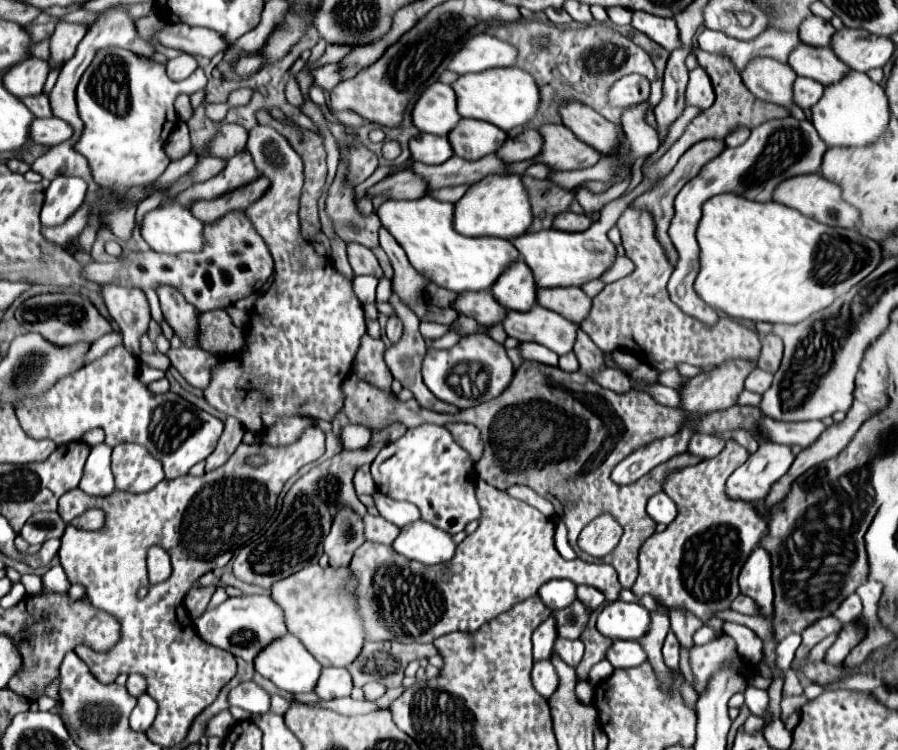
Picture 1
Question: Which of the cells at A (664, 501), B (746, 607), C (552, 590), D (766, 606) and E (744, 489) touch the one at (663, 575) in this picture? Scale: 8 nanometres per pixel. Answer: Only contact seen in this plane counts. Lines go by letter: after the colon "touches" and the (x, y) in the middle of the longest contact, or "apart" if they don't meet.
A: touches (674, 503)
B: touches (732, 600)
C: apart
D: touches (741, 567)
E: touches (726, 480)

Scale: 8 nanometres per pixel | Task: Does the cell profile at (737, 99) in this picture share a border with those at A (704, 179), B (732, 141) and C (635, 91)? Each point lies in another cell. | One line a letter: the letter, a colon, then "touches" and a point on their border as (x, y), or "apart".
A: touches (770, 119)
B: touches (737, 129)
C: apart

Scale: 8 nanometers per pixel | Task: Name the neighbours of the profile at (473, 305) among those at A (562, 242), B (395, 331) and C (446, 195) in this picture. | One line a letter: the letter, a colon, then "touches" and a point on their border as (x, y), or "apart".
A: apart
B: apart
C: apart

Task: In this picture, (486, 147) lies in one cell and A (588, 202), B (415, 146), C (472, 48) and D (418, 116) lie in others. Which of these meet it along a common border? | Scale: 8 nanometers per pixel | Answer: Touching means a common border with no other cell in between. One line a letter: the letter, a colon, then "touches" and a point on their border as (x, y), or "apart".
A: apart
B: touches (449, 145)
C: apart
D: touches (453, 127)

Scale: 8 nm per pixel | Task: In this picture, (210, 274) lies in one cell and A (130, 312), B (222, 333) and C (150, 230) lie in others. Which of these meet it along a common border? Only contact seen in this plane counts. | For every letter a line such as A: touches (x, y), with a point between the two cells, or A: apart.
A: touches (124, 286)
B: touches (212, 310)
C: touches (184, 251)

